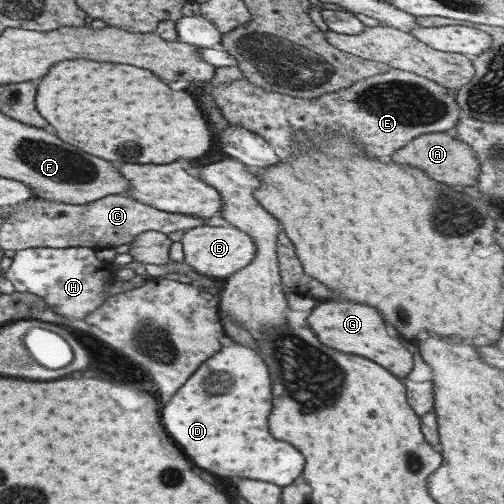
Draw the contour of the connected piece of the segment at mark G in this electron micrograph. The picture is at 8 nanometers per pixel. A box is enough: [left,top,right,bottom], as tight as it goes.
[308,302,414,378]

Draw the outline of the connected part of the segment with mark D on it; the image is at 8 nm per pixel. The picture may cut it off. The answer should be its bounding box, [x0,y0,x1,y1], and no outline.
[162,344,304,486]

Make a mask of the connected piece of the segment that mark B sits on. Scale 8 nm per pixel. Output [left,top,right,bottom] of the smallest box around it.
[181,225,257,278]

